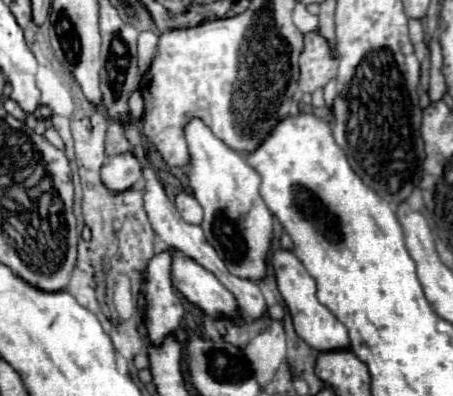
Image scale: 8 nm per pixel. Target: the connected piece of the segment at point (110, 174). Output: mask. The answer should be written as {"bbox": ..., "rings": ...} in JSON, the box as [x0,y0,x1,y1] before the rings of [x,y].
{"bbox":[102,152,144,192],"rings":[[[132,152],[112,156],[108,160],[106,168],[102,168],[102,180],[106,180],[106,186],[114,188],[114,192],[142,186],[142,182],[144,182],[142,164]]]}

